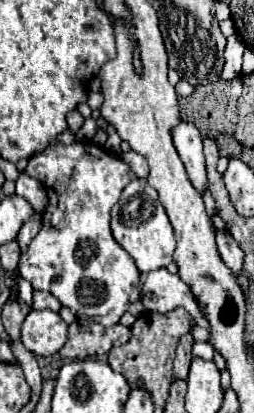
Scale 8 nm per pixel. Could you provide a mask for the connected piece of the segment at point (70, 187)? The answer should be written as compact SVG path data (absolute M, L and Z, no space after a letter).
M73 142L69 146L51 144L45 152L33 156L25 168L25 174L43 182L49 204L43 212L43 226L39 234L29 244L27 252L21 256L21 276L31 282L35 290L49 290L63 306L67 306L77 318L91 320L109 320L109 324L117 324L119 318L127 312L129 304L139 300L141 274L133 262L133 258L115 242L109 228L109 212L117 204L123 188L135 180L131 168L121 160L95 144Z

